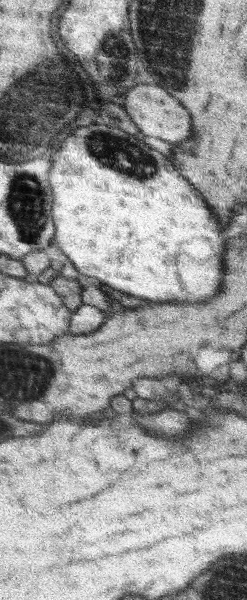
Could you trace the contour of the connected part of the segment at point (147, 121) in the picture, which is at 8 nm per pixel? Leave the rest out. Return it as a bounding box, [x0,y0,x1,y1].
[123,84,190,142]

